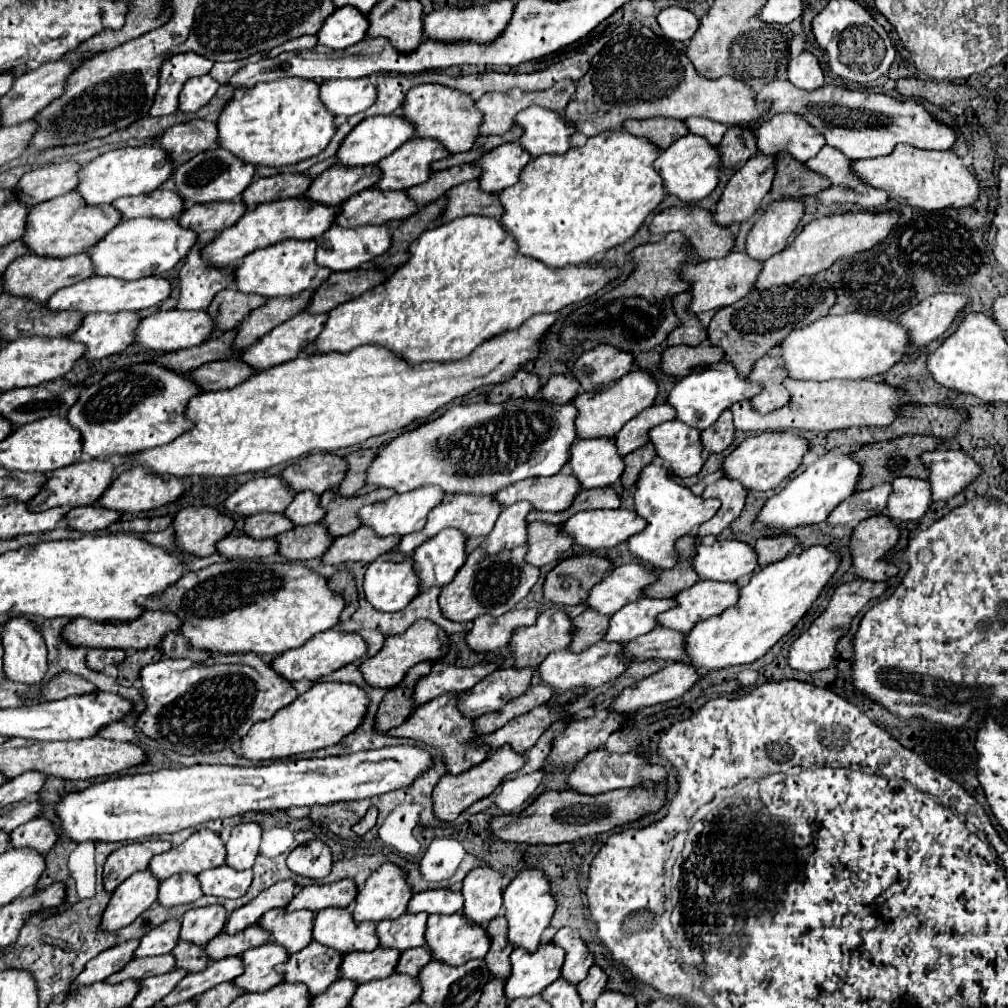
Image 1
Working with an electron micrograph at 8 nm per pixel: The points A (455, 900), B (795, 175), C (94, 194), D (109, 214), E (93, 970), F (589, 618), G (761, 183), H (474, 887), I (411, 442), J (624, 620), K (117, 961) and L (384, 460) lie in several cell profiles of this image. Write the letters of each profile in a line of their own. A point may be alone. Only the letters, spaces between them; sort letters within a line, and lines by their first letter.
A
B
C
D
E K
F
G
H
I L
J

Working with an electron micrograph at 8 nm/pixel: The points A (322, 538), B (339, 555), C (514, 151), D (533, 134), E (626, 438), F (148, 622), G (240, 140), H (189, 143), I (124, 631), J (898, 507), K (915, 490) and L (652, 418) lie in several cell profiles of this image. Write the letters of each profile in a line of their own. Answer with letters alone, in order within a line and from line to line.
A
B
C
D
E L
F I
G
H
J K

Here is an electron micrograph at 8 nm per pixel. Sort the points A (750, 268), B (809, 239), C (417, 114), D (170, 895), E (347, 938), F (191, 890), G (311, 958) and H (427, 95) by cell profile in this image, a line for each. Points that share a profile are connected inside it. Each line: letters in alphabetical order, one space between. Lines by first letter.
A
B
C H
D F
E
G

